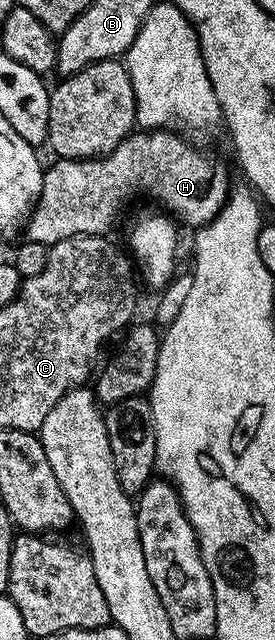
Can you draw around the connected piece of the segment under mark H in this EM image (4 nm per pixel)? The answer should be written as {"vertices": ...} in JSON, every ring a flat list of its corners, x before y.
{"vertices":[[163,129,134,131,115,147,115,151,104,157,86,157,85,160,63,157,54,160,54,165,44,170,45,178,41,188,41,200,27,222,28,240,44,245,54,245,72,237,103,237,117,221,125,201,136,193,146,193,158,201,162,210,168,211,182,226,200,227,217,218,217,212,225,206,231,192,229,173,221,161,213,157,200,157,198,150,184,137]]}

